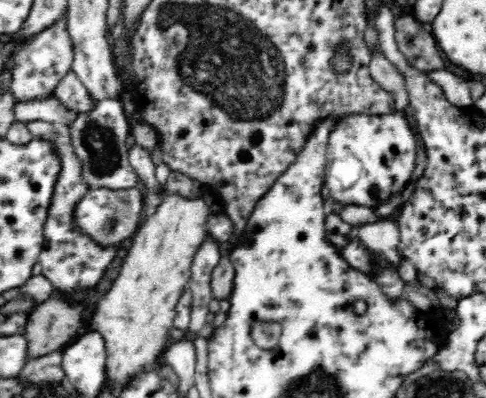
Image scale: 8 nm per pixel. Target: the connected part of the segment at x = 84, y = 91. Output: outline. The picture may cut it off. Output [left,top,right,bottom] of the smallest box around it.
[54,70,98,116]

